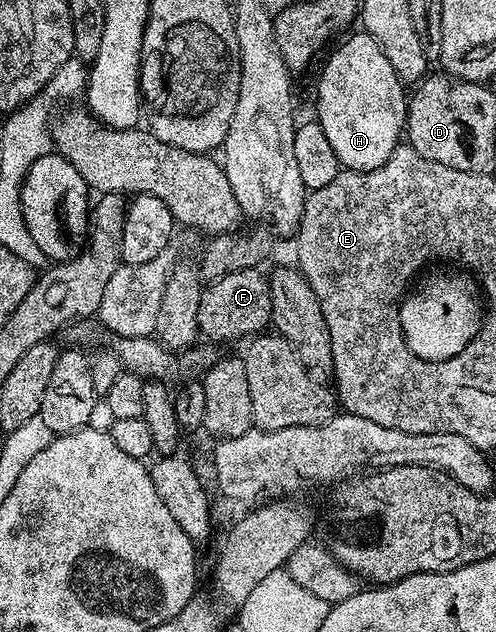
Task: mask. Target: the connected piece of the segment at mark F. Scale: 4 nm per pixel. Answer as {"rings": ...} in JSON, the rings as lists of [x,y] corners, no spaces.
{"rings":[[[260,267],[247,270],[235,270],[235,274],[227,274],[223,278],[206,283],[199,298],[199,314],[197,315],[197,330],[202,337],[214,336],[217,340],[237,340],[240,336],[252,338],[264,333],[270,327],[273,315],[271,314],[271,294],[266,273]]]}

